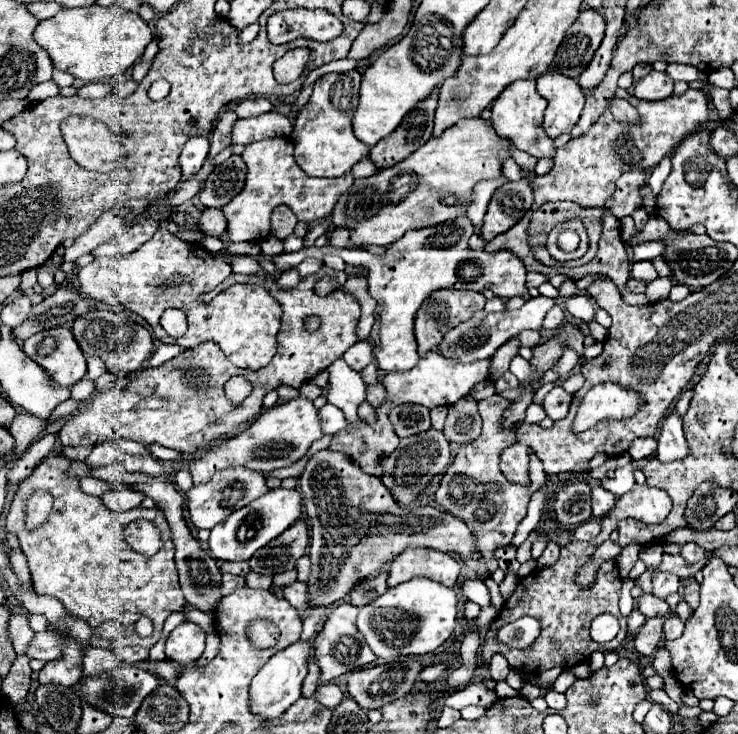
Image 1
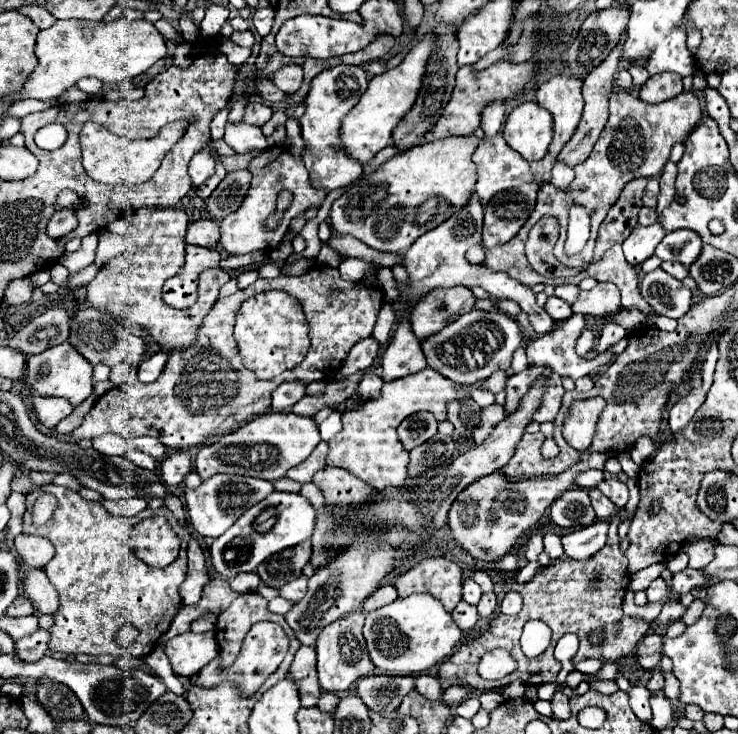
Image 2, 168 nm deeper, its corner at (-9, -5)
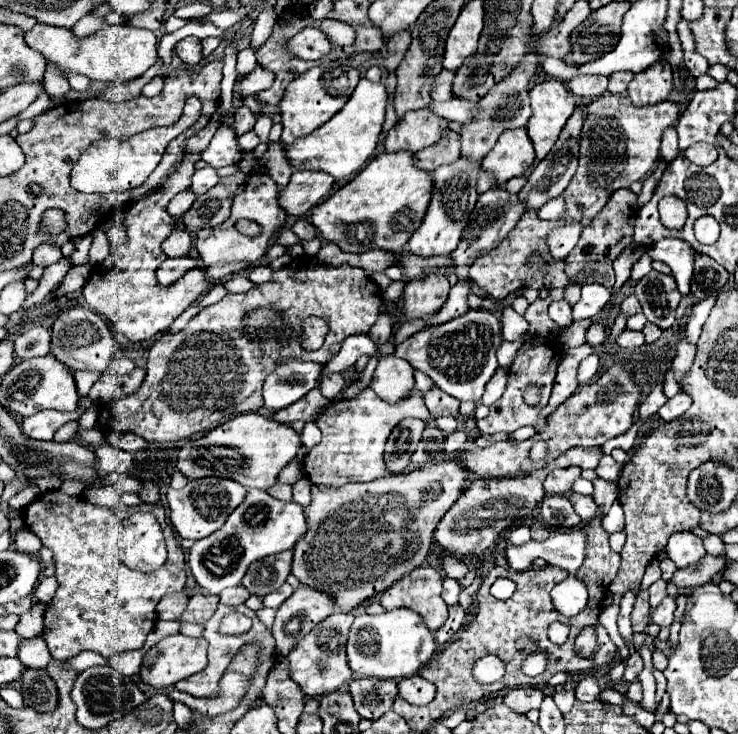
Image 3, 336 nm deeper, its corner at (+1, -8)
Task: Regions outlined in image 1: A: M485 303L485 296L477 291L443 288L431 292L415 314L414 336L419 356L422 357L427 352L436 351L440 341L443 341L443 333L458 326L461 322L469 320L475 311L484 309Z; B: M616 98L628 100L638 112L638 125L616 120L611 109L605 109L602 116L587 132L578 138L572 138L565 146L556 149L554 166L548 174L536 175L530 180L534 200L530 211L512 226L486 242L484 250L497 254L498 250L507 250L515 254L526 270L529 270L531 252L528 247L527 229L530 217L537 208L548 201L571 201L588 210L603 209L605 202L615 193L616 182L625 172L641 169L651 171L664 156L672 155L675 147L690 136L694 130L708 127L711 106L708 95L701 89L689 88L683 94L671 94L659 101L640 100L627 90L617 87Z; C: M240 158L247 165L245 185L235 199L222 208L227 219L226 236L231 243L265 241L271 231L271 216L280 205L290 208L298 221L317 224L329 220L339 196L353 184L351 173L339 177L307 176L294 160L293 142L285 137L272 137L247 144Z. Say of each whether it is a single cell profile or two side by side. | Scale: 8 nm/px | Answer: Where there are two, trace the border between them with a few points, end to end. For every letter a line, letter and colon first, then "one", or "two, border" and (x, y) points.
A: one
B: one
C: one

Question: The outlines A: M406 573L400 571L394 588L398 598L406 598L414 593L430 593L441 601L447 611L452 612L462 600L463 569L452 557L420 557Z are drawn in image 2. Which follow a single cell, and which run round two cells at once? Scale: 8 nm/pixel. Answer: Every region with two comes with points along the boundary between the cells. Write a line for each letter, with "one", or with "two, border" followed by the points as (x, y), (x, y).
A: one

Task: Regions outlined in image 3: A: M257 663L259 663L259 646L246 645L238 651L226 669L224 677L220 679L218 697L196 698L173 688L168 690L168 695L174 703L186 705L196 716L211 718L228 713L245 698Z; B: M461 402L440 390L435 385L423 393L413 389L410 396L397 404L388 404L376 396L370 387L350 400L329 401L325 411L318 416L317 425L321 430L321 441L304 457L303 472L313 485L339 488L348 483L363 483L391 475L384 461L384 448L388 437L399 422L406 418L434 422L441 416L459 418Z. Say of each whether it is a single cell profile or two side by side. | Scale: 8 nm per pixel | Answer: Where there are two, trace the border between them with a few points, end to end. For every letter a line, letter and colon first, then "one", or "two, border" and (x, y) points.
A: one
B: two, border (422, 393), (423, 403), (433, 419)

